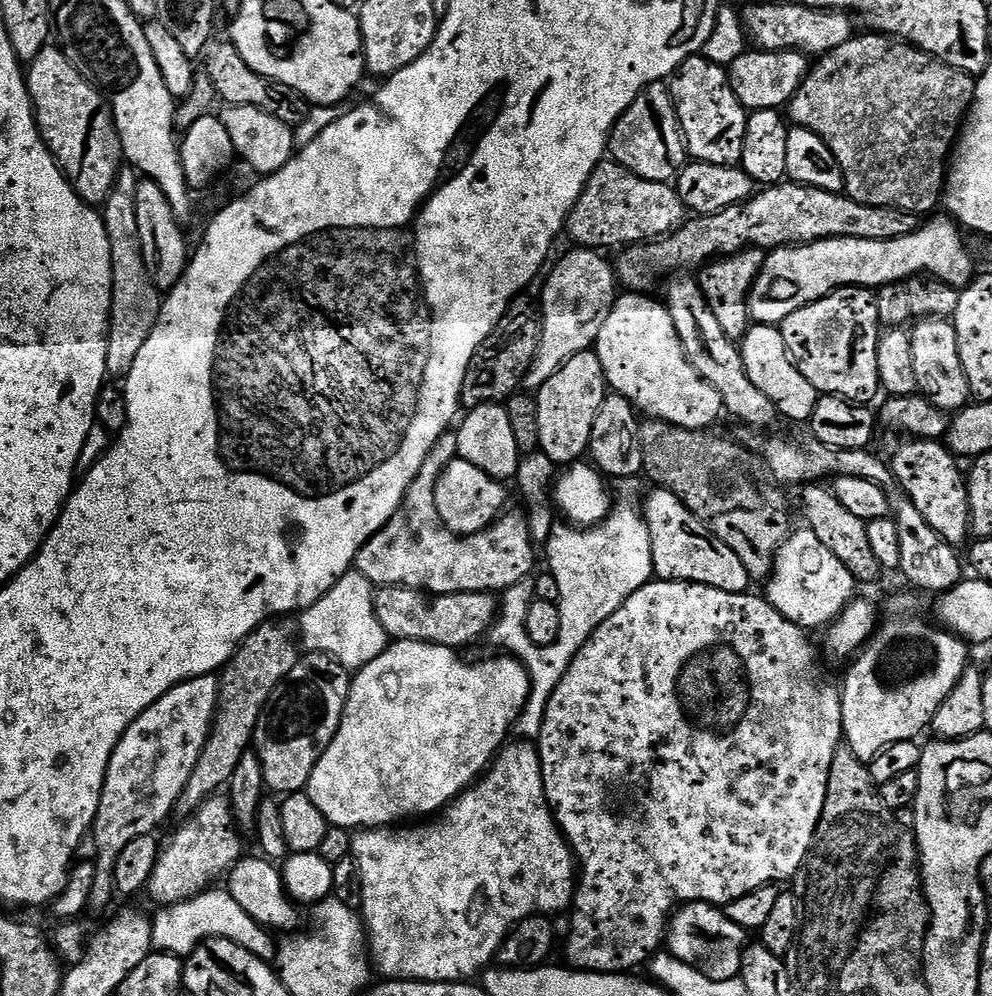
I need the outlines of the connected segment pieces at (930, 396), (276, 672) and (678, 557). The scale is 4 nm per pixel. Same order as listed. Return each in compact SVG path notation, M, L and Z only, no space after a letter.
M920 318L915 321L916 329L911 329L910 335L912 345L914 346L914 375L918 378L916 383L919 395L925 396L934 406L938 406L943 412L955 414L969 403L972 391L970 390L970 382L966 378L966 370L962 370L962 358L958 354L958 334L956 333L956 325L948 318Z
M273 618L257 626L236 649L231 660L219 673L220 697L216 703L216 717L208 735L202 754L198 754L198 766L190 774L190 782L182 790L174 812L180 818L187 818L201 808L210 796L221 791L230 782L242 754L253 747L256 738L258 718L270 698L270 694L294 670L302 655L298 643L298 632L287 624L287 619Z
M653 487L642 504L652 539L652 570L661 580L684 580L727 592L748 592L750 577L742 558L726 546L670 490Z

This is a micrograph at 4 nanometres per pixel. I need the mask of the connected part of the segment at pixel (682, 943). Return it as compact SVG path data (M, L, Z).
M686 904L677 907L670 917L666 933L667 951L711 980L735 980L740 975L746 933L730 922L727 911L714 904Z

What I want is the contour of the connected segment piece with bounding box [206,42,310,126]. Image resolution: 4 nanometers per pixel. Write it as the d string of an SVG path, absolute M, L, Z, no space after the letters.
M232 43L215 44L211 45L210 51L207 53L209 56L206 71L209 78L214 82L217 97L224 104L258 106L258 110L266 110L277 116L282 122L293 126L299 126L307 118L310 101L302 94L298 94L298 90L290 90L290 86L276 84L262 74L250 70L250 66L246 66L246 62L238 54L238 50Z

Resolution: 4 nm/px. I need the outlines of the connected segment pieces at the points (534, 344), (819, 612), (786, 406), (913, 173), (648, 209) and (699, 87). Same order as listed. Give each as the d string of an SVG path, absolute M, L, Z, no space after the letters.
M517 298L508 305L506 314L495 330L482 342L480 351L474 354L466 370L466 378L460 395L463 407L471 410L479 404L499 404L521 391L526 374L538 354L538 346L544 329L544 317L539 303Z
M801 527L789 535L788 540L781 546L772 567L772 574L766 581L766 599L778 610L778 614L785 616L799 628L827 629L833 620L837 620L843 610L857 595L858 581L830 554L818 534L814 534L808 527Z
M753 323L747 334L738 344L742 366L746 366L746 374L766 398L775 406L777 413L794 423L800 424L811 421L814 406L820 401L821 393L816 391L814 385L806 382L806 374L798 370L792 361L792 355L786 350L786 342L782 338L779 327L771 324Z
M883 34L871 35L853 35L852 40L842 46L838 46L838 50L828 52L825 56L819 57L809 67L808 75L804 77L802 86L794 94L794 98L790 103L787 104L787 119L793 125L808 128L814 134L818 134L822 138L822 142L826 142L826 146L830 146L830 150L834 150L834 158L838 158L838 162L844 171L846 194L850 199L856 200L859 204L865 204L866 206L897 208L898 210L906 210L907 212L917 214L925 214L924 212L928 212L927 214L935 213L944 195L944 181L953 147L972 107L972 99L976 93L976 80L969 76L968 73L958 70L946 62L942 62L936 56L930 55L929 52L924 52L923 49L917 48L916 45L906 40Z
M605 158L590 174L578 202L568 215L566 236L573 240L573 245L589 250L619 249L667 236L685 219L684 203L671 183L647 180L615 160Z
M702 54L691 56L676 69L670 87L689 157L718 166L739 165L749 113L740 105L730 86L727 67L710 62Z

